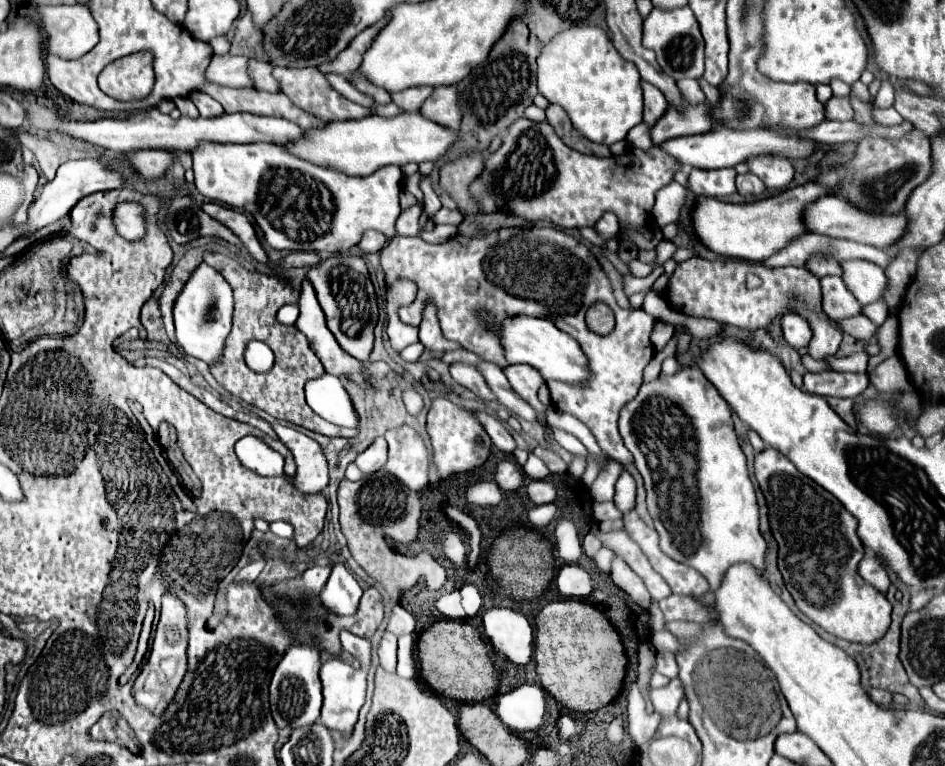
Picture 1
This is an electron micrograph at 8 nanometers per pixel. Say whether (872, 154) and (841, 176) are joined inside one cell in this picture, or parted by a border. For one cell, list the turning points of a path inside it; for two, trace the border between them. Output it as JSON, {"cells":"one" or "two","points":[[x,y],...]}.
{"cells":"one","points":[[856,167]]}

